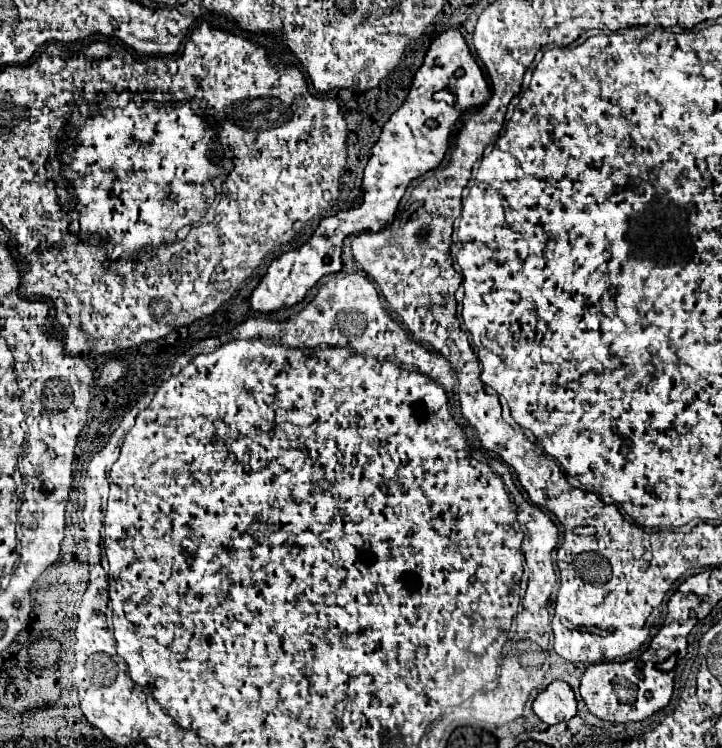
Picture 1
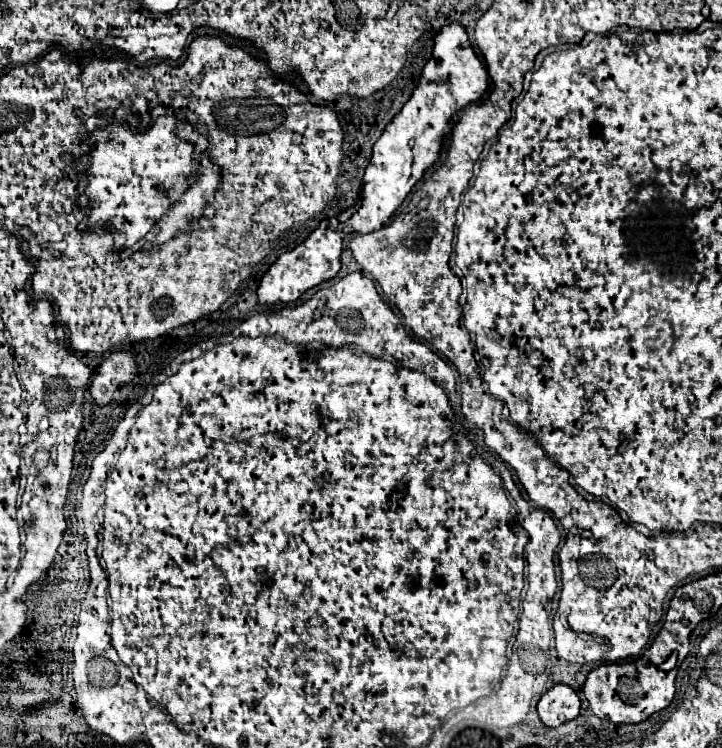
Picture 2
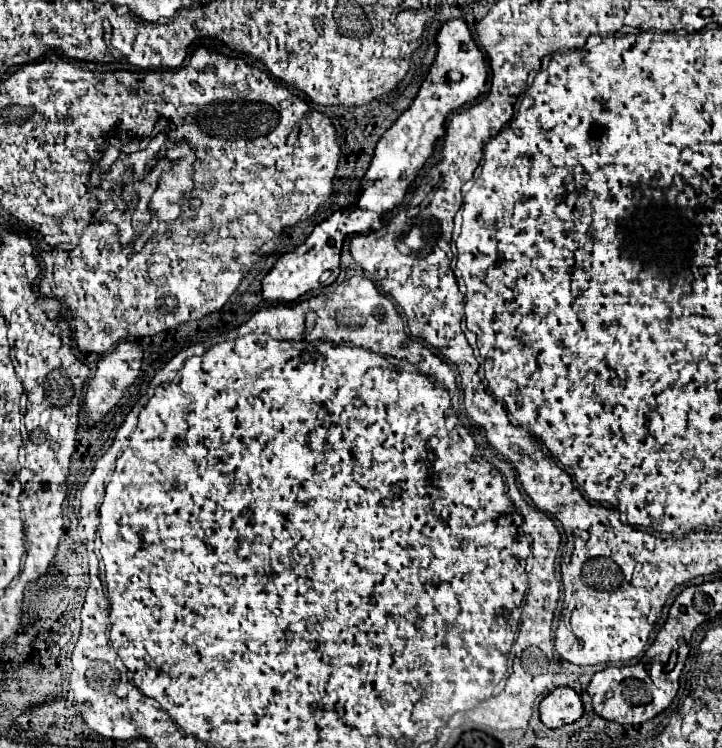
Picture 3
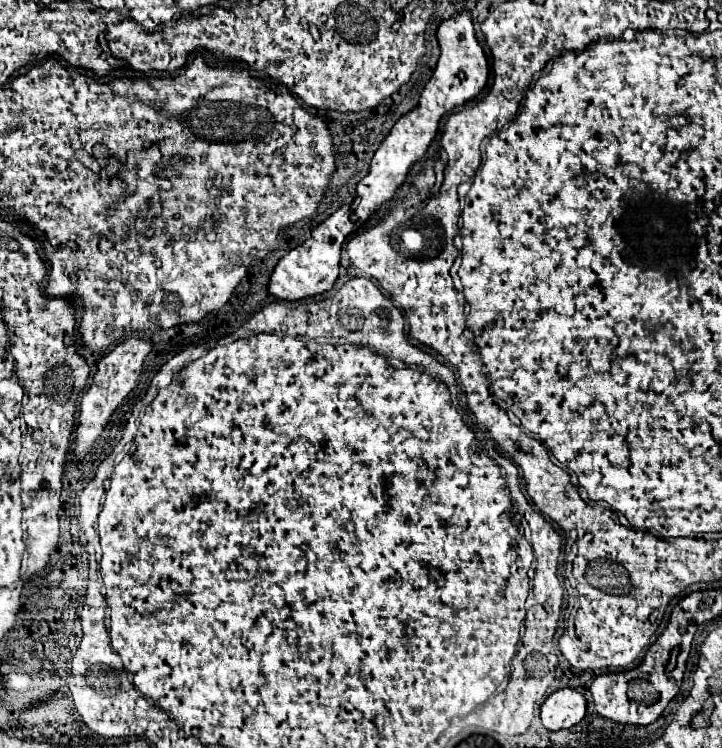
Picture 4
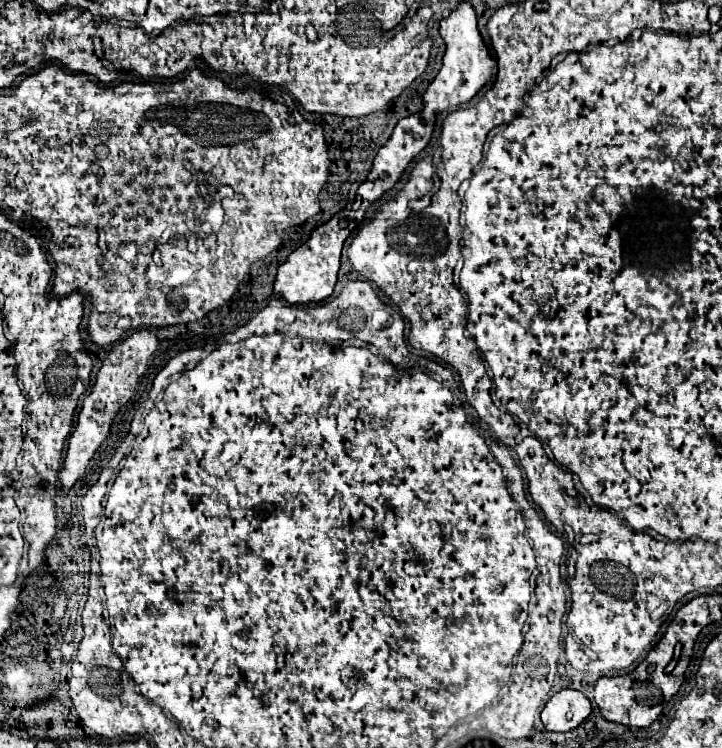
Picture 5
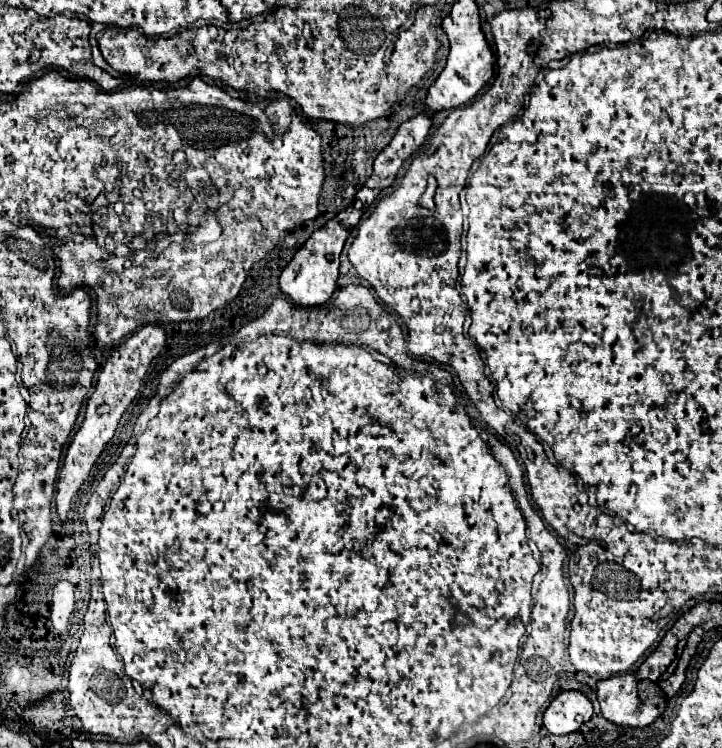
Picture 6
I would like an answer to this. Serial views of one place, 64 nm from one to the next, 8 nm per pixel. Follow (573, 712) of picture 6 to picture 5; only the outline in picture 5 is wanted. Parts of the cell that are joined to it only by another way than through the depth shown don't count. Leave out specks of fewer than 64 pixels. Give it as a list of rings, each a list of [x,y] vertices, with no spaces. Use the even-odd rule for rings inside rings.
[[[578,690],[556,692],[542,710],[542,722],[550,732],[568,732],[592,712],[590,700]]]

